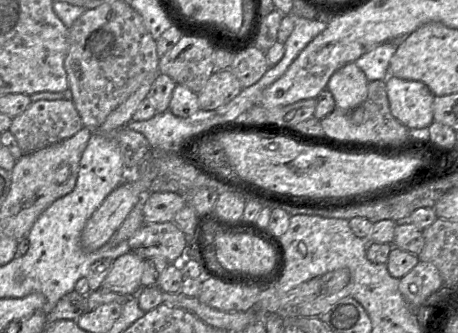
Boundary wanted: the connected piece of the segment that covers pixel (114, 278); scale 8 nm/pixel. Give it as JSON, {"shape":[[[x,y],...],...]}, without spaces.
{"shape":[[[131,251],[125,253],[113,260],[100,289],[125,296],[136,296],[143,288],[141,284],[143,270],[144,259]]]}

